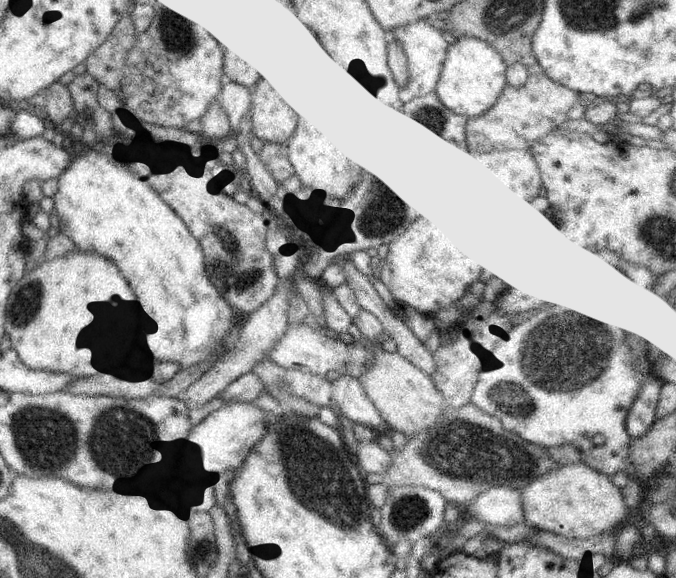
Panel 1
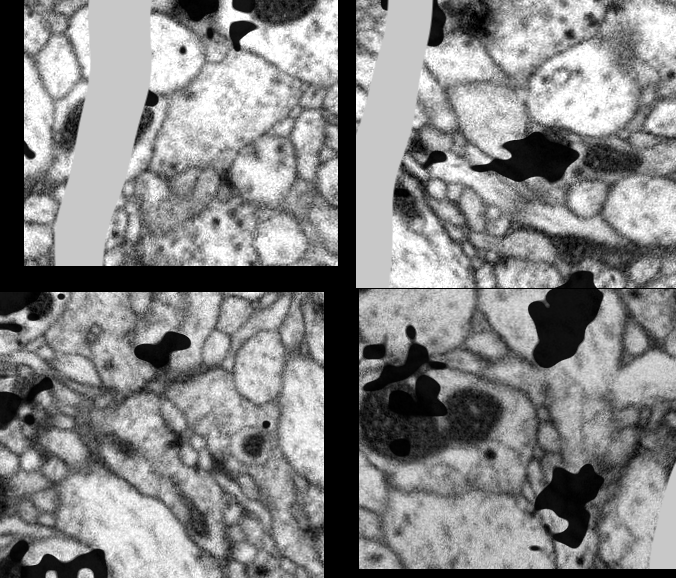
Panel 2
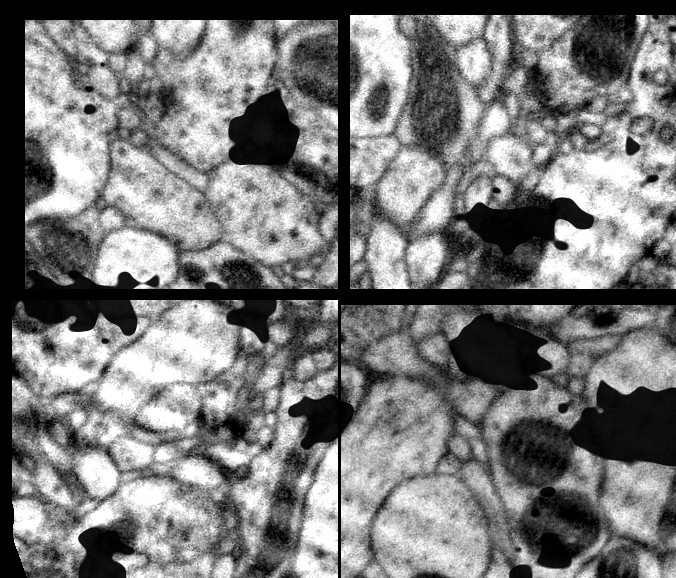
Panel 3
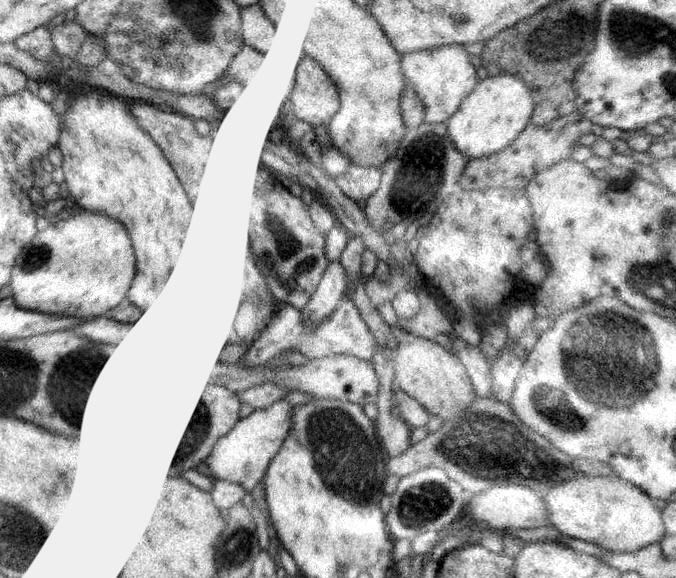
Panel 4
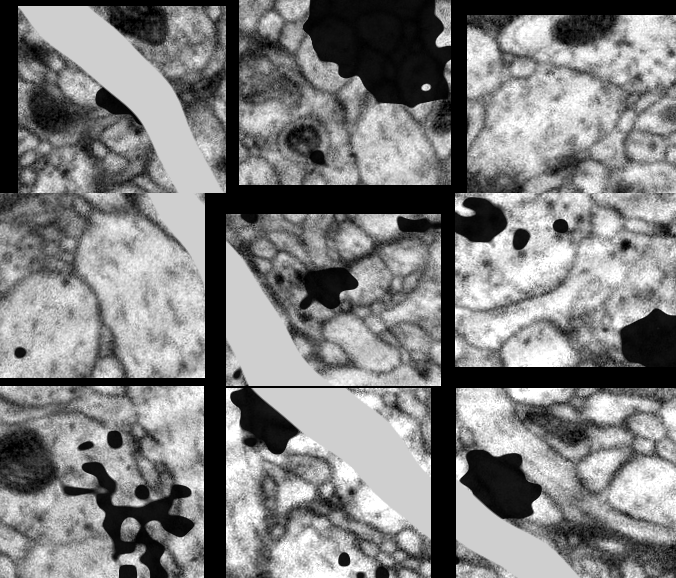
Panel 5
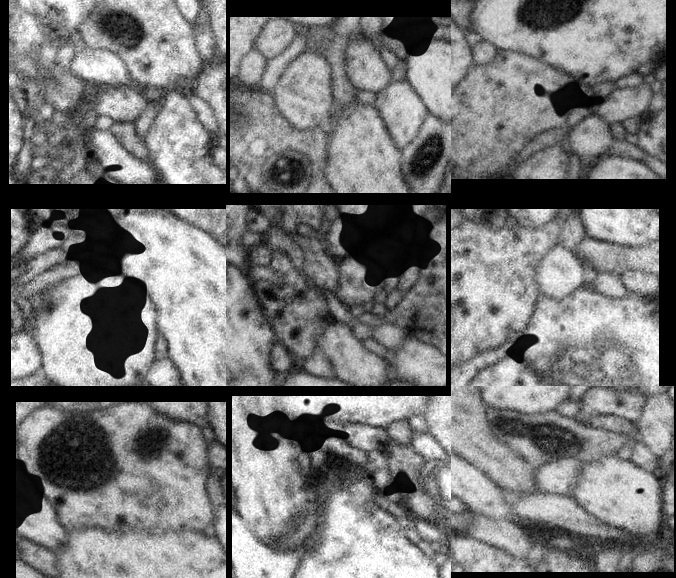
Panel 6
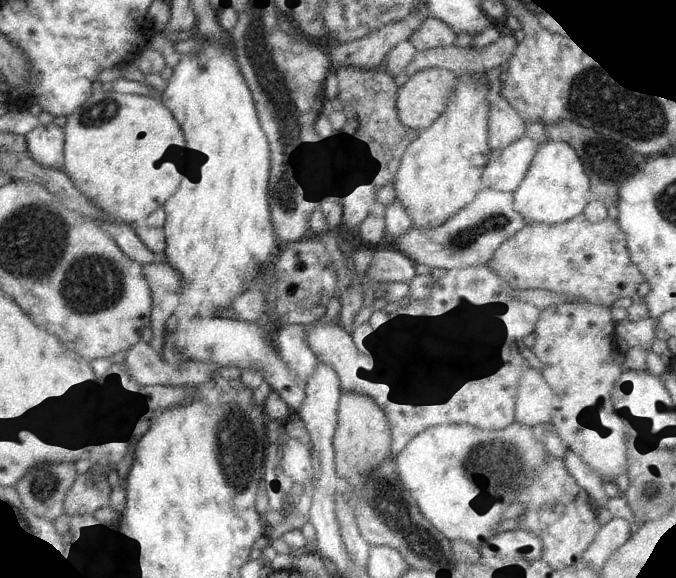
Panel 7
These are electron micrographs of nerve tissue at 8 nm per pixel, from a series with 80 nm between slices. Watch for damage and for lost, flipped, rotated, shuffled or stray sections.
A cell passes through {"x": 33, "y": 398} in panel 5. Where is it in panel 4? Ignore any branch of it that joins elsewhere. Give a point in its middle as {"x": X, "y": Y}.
{"x": 78, "y": 268}

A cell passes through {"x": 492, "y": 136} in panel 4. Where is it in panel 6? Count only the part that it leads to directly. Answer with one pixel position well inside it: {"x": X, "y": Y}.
{"x": 448, "y": 81}

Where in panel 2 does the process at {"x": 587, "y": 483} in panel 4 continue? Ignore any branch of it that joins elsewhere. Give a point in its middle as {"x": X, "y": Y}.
{"x": 654, "y": 212}

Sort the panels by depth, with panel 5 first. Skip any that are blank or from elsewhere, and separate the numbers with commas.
5, 6, 2, 7, 3, 1, 4

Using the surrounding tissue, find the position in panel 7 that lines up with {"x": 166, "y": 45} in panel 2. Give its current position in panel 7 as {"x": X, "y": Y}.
{"x": 559, "y": 171}

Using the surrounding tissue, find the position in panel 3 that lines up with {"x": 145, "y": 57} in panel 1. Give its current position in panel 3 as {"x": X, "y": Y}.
{"x": 165, "y": 550}

